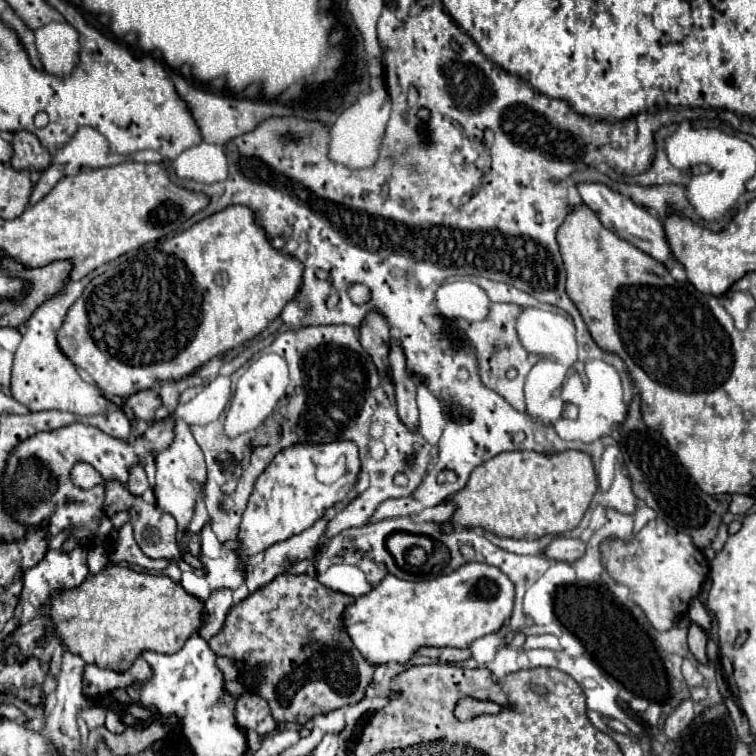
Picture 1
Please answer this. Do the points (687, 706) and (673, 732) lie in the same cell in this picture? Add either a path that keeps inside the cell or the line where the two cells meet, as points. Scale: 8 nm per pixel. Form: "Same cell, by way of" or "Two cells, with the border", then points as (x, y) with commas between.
Same cell, by way of (674, 717)

